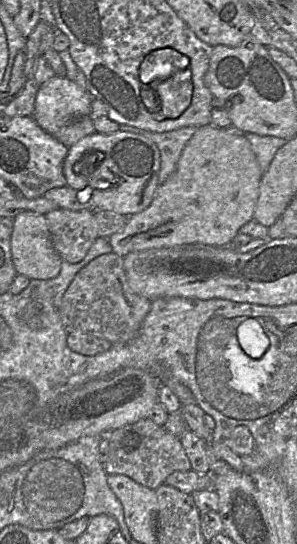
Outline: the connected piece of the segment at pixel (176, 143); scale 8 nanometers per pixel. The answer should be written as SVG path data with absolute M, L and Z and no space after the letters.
M120 125L119 130L140 134L154 142L160 151L160 184L165 182L175 171L182 151L198 127L187 126L173 131L156 133L128 125Z

